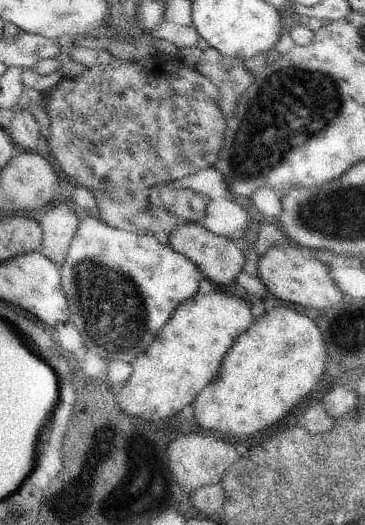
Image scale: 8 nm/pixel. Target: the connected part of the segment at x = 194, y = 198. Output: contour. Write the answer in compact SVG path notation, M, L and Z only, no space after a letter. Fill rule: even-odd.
M169 185L159 187L159 191L166 211L179 220L197 223L205 216L210 201L206 194L191 189L173 190Z

